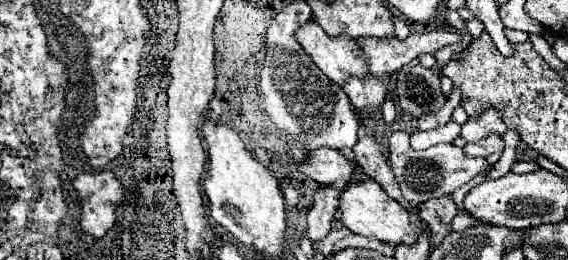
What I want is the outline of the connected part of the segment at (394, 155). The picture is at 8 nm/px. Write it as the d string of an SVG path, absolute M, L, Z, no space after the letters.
M394 131L390 135L388 159L396 175L396 181L402 189L402 195L416 207L424 199L450 195L462 185L466 185L470 179L474 179L476 175L486 175L492 169L484 159L468 159L460 147L454 147L450 143L440 143L424 151L414 151L408 145L408 133L402 133L402 131Z

